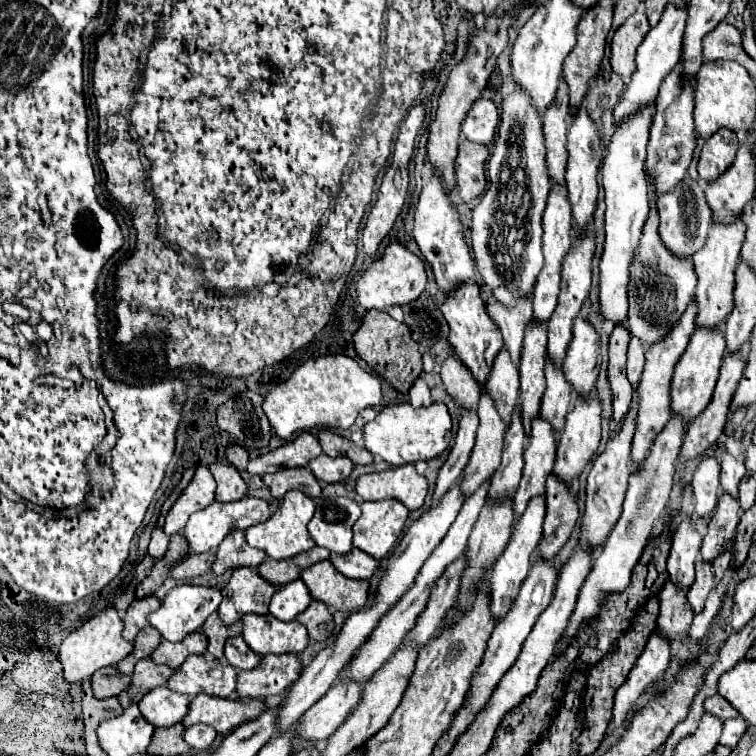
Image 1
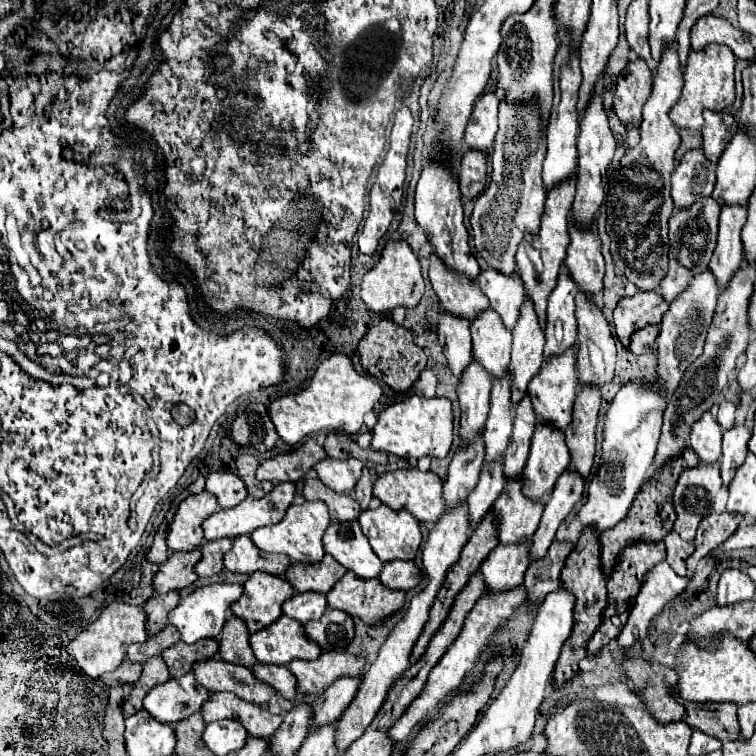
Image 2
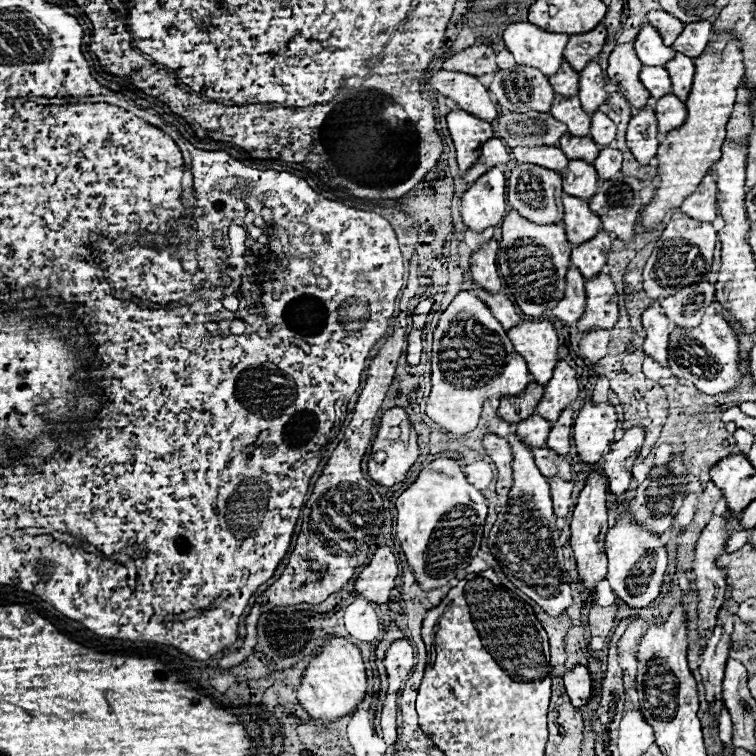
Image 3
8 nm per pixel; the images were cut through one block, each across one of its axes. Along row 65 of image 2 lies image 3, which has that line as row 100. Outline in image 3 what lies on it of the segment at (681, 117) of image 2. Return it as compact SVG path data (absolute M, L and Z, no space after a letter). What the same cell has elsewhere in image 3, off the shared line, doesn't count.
M712 34L708 48L694 60L696 76L692 82L692 92L686 100L686 124L668 132L658 146L658 188L654 200L642 210L642 226L646 230L658 226L668 208L680 206L698 188L712 164L720 160L720 148L726 140L726 122L734 106L736 88L744 76L740 56L742 52L736 38L730 34Z

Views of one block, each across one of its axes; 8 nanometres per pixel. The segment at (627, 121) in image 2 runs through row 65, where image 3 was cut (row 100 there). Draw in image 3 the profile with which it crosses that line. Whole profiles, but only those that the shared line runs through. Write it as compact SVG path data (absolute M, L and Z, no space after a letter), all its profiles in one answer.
M632 42L620 44L608 58L608 78L634 108L646 106L650 94L640 84L640 60L632 48Z

